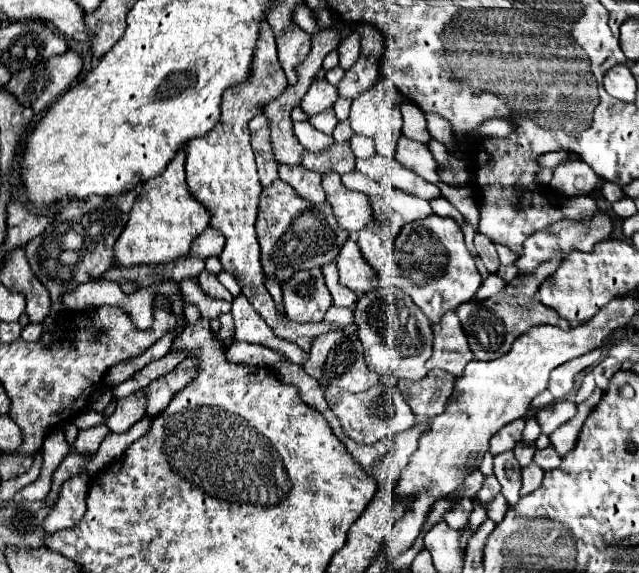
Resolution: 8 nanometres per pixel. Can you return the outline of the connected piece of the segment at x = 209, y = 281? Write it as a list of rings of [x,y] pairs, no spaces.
[[[203,271],[199,275],[199,285],[203,285],[205,293],[209,293],[211,297],[217,297],[217,299],[233,299],[233,295],[217,281],[217,275],[213,275],[209,271]]]

